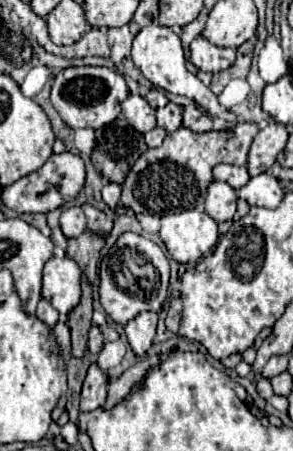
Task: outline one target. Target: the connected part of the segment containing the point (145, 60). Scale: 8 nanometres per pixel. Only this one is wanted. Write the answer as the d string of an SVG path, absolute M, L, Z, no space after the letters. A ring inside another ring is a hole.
M157 22L141 28L139 34L133 40L131 58L133 58L135 66L143 72L143 76L151 84L155 84L155 86L159 86L159 88L163 88L163 90L167 90L171 94L179 94L179 96L187 96L187 98L195 100L203 110L207 110L207 114L211 118L223 118L225 120L225 128L223 128L225 132L231 132L237 126L237 116L231 110L227 110L225 106L221 106L219 100L217 100L217 96L201 80L197 80L195 74L187 72L183 48L181 48L181 40L179 40L179 36L171 28L161 26Z

